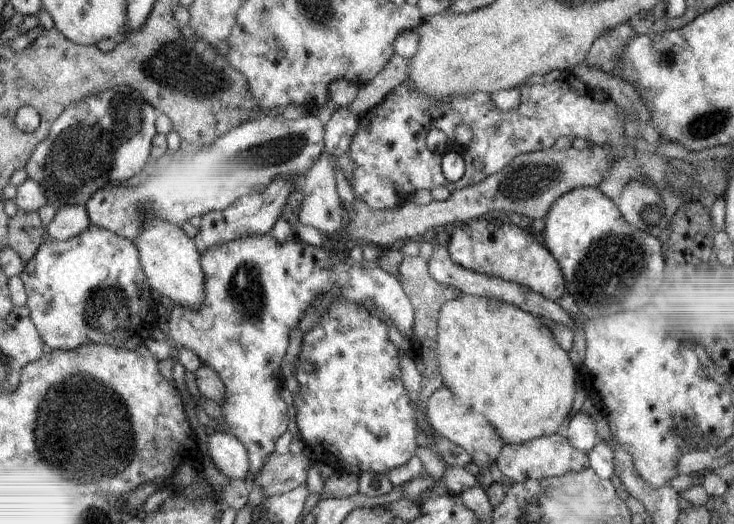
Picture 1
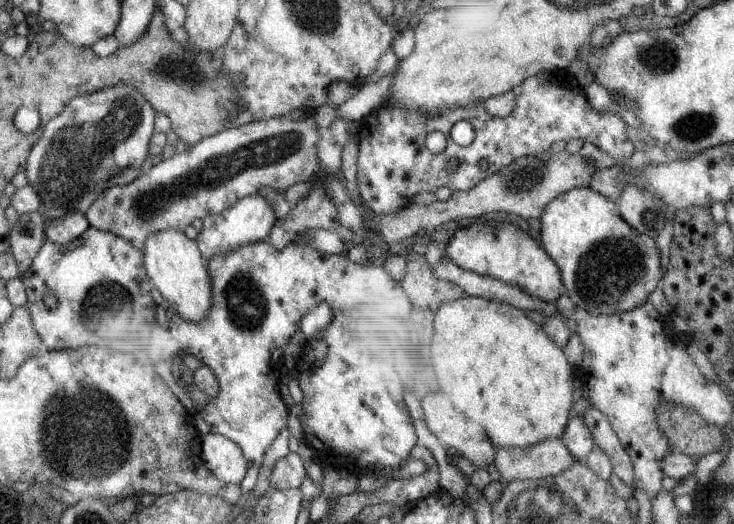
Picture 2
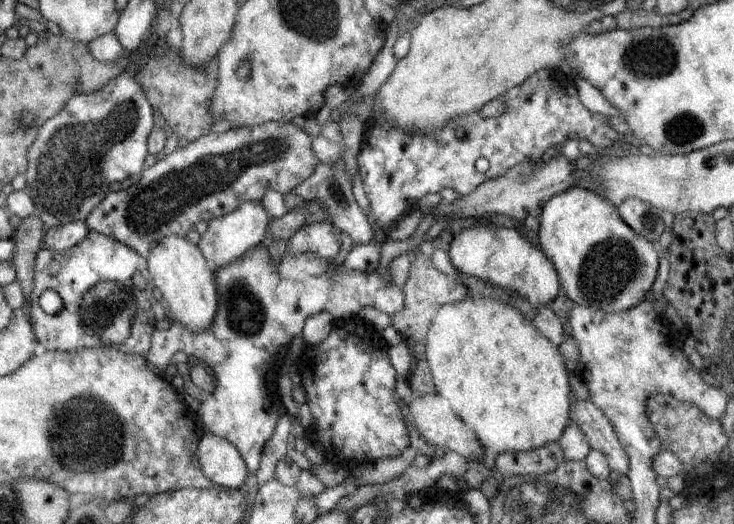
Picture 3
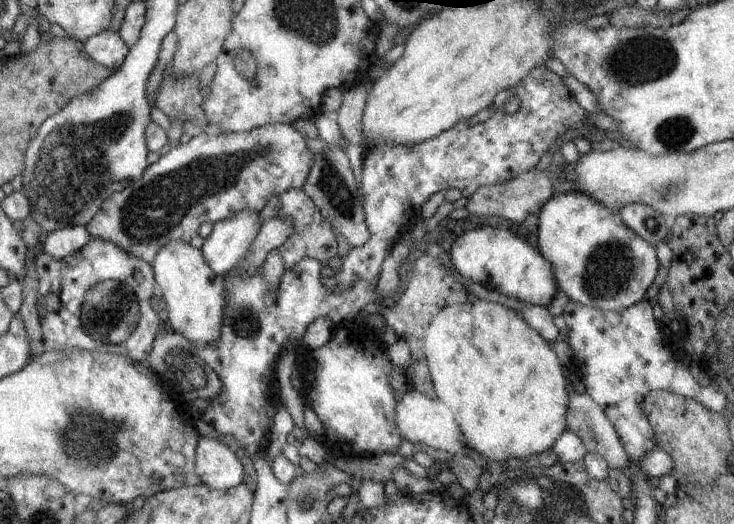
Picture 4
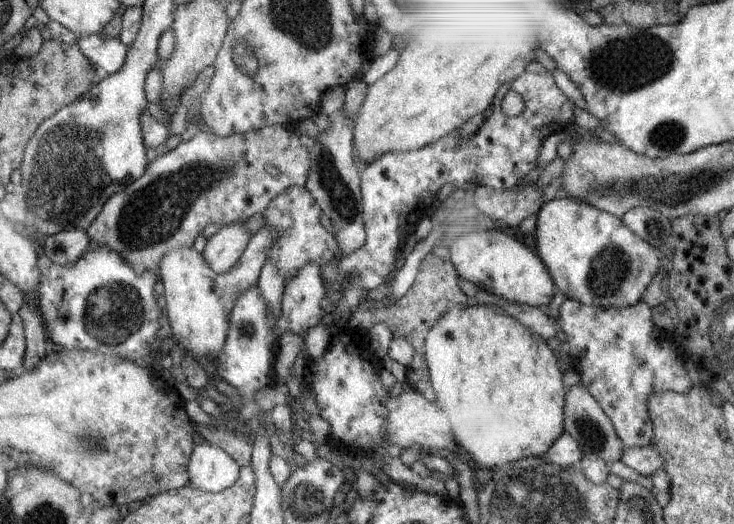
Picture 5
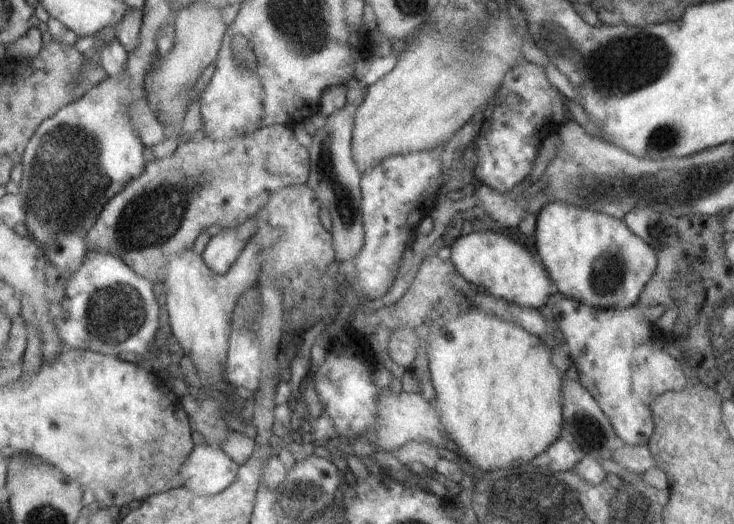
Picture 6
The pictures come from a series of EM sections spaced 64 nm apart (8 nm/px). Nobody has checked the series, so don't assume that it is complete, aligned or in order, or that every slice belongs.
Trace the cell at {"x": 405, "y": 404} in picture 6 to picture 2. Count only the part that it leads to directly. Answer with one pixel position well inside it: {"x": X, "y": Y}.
{"x": 455, "y": 431}

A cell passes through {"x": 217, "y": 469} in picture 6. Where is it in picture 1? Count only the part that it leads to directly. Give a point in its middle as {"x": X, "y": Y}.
{"x": 230, "y": 456}

